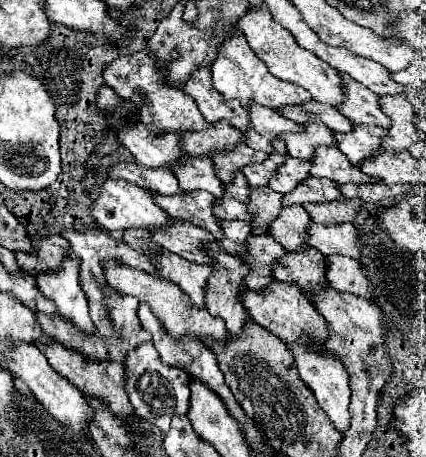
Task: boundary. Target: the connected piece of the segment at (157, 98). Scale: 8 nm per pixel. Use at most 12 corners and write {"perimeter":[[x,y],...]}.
{"perimeter":[[145,51],[103,79],[153,131],[209,127],[193,97],[169,87]]}

